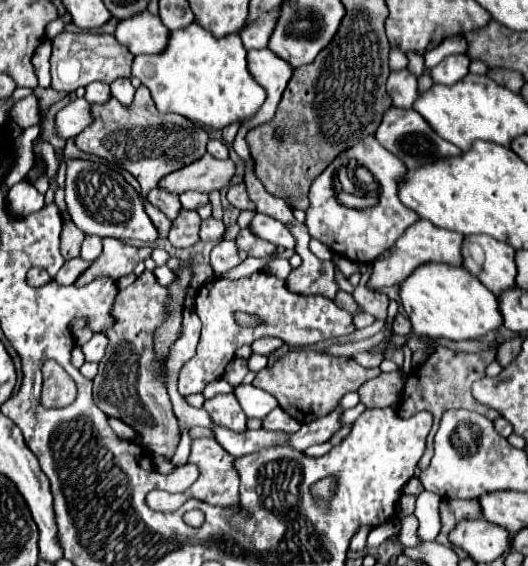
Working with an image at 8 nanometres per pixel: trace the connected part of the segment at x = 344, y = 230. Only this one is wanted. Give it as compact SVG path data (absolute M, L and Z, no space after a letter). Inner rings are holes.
M373 136L361 140L357 146L343 152L311 184L311 192L309 192L311 204L309 204L307 212L305 212L307 214L305 224L309 228L311 238L323 242L337 256L349 258L349 260L359 262L359 264L373 264L375 258L379 258L383 252L387 252L395 244L395 238L399 238L409 228L409 224L415 224L419 220L417 214L413 214L413 210L409 210L399 200L399 182L401 182L401 178L405 174L407 174L407 168L403 166L403 162L397 160L397 156L389 154L389 150L385 150ZM345 158L357 162L357 166L365 166L379 184L377 202L373 206L365 208L365 210L345 208L343 204L339 204L339 200L335 196L333 178L335 178L335 172L343 164Z

